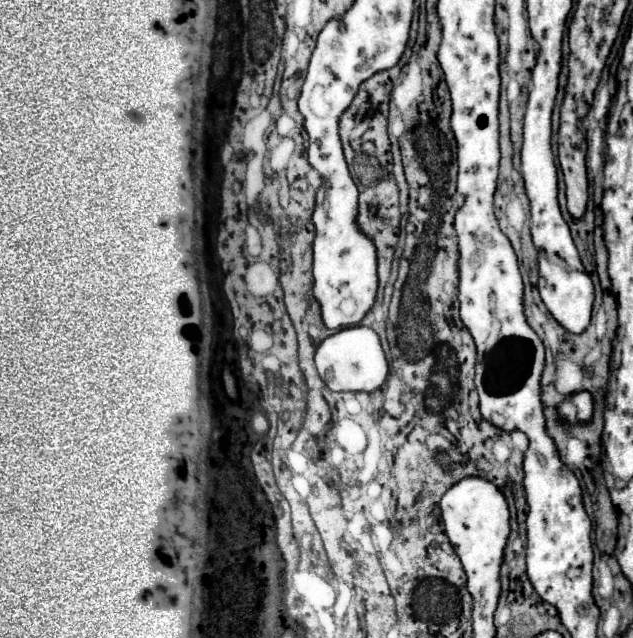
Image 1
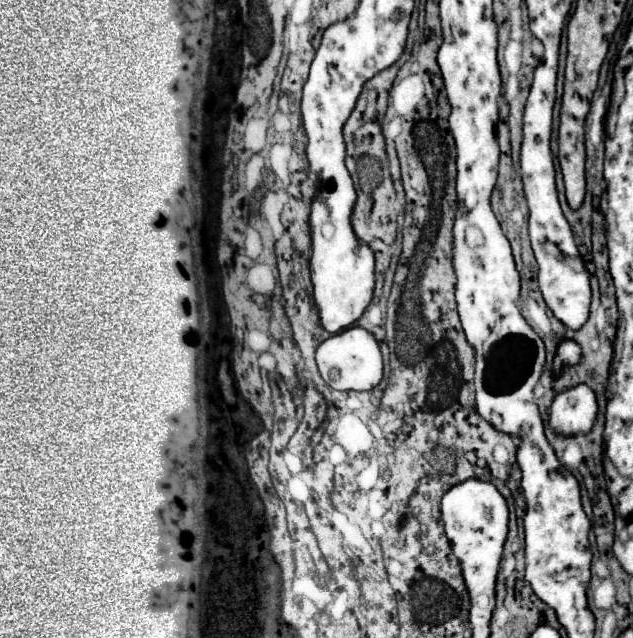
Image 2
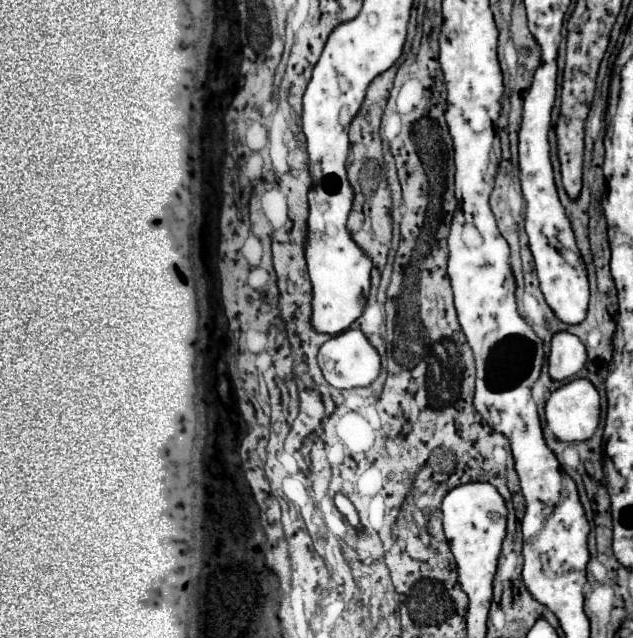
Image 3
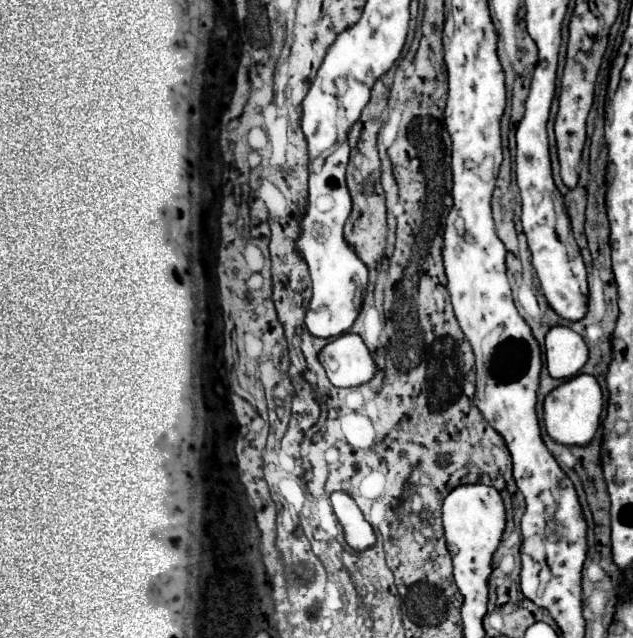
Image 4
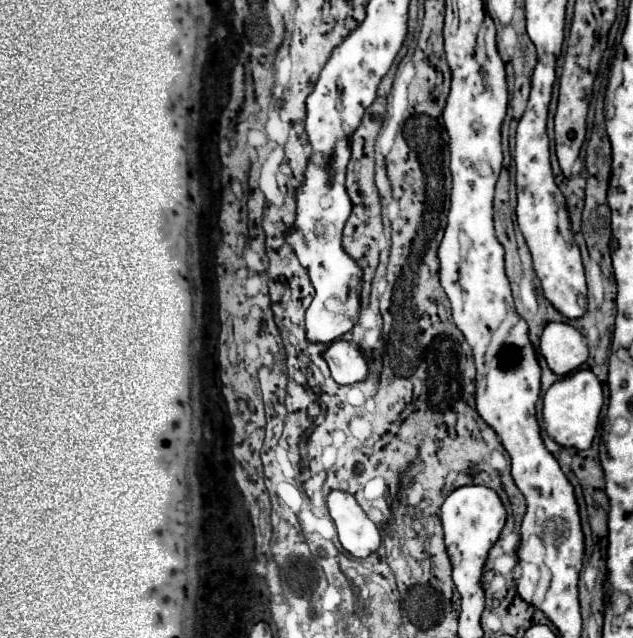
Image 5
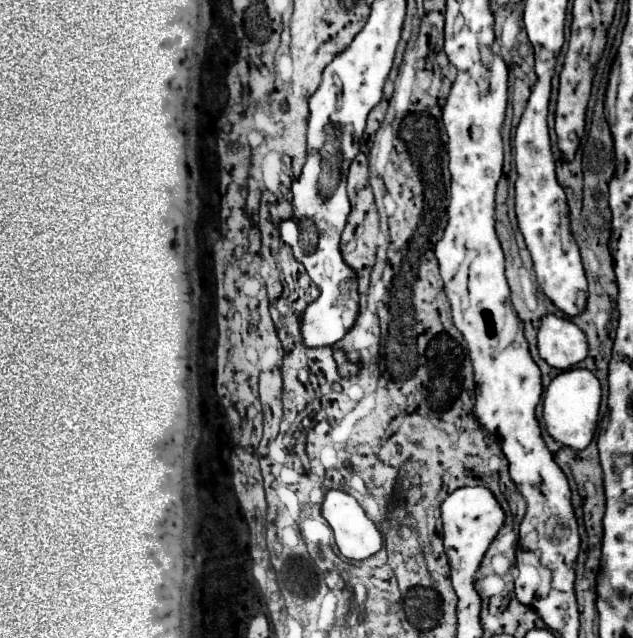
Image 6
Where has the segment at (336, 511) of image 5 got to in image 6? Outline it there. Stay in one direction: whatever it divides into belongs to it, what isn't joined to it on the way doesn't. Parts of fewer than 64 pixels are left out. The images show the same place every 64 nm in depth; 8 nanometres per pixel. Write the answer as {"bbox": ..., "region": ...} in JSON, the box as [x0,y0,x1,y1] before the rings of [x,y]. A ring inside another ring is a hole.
{"bbox":[322,490,382,560],"region":[[[330,490],[322,504],[322,516],[328,520],[328,524],[334,530],[336,544],[340,548],[340,554],[350,560],[364,560],[372,554],[376,554],[382,548],[382,536],[374,522],[364,514],[362,506],[344,490]]]}

